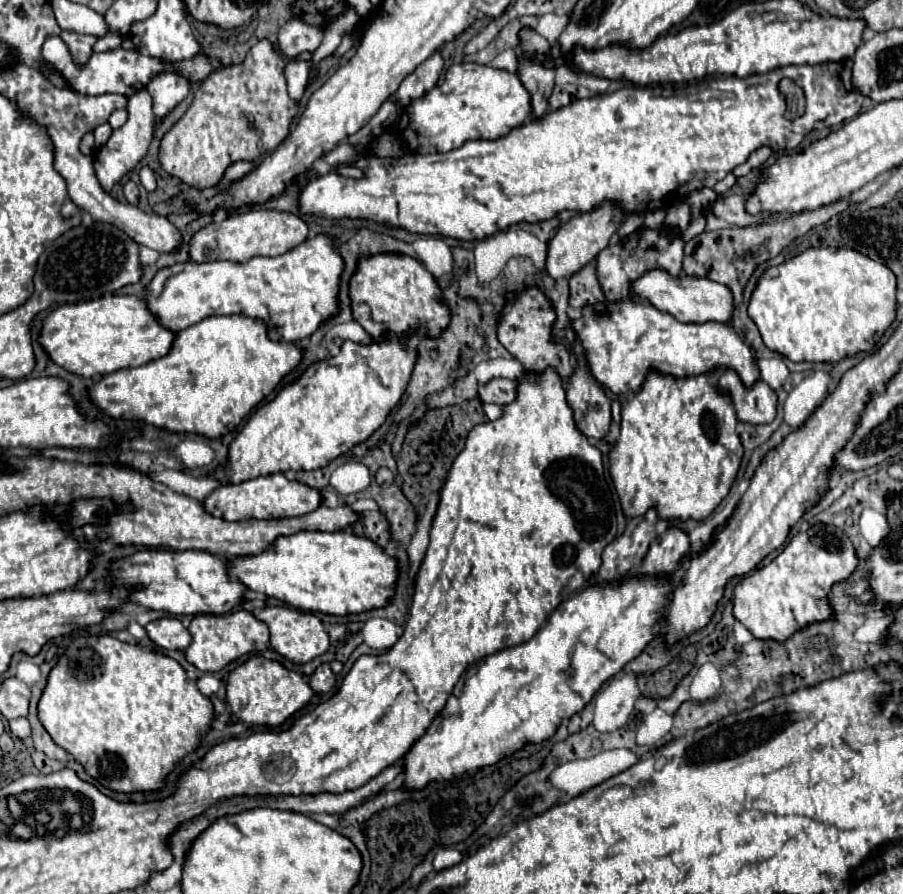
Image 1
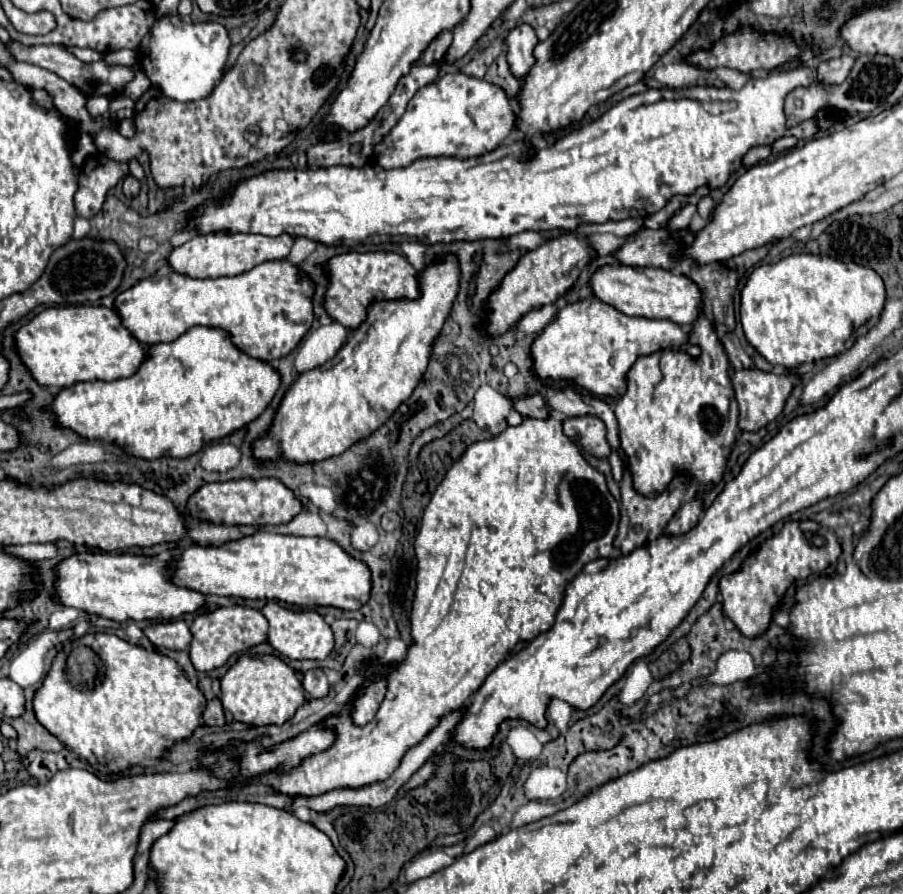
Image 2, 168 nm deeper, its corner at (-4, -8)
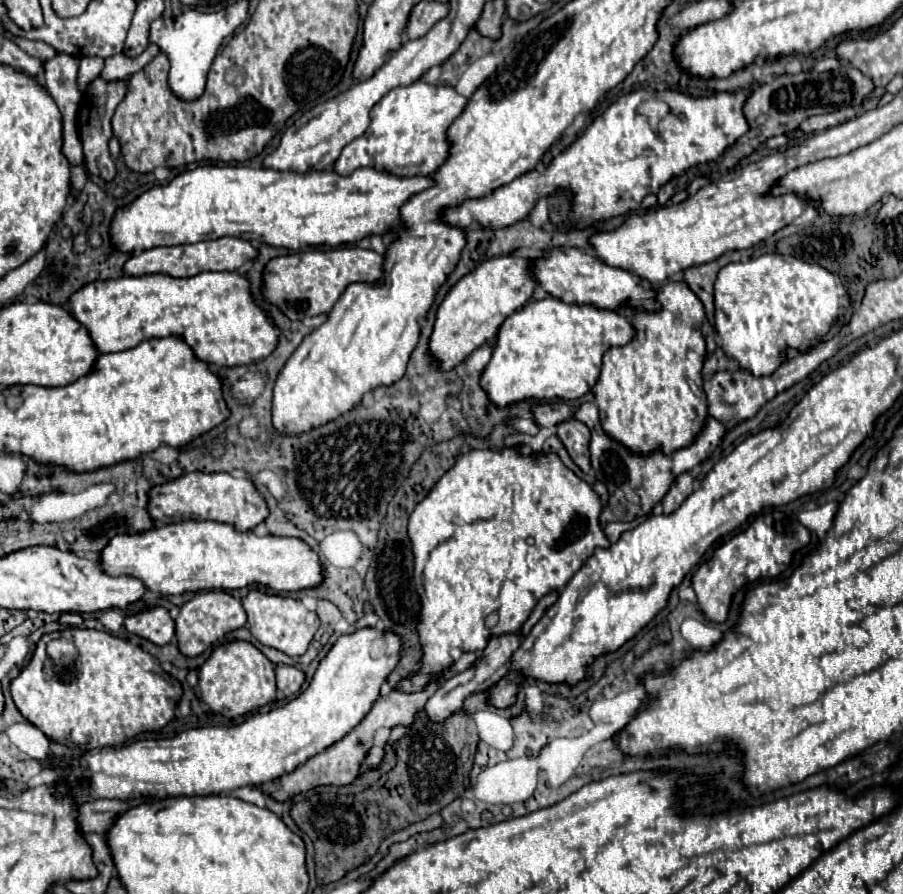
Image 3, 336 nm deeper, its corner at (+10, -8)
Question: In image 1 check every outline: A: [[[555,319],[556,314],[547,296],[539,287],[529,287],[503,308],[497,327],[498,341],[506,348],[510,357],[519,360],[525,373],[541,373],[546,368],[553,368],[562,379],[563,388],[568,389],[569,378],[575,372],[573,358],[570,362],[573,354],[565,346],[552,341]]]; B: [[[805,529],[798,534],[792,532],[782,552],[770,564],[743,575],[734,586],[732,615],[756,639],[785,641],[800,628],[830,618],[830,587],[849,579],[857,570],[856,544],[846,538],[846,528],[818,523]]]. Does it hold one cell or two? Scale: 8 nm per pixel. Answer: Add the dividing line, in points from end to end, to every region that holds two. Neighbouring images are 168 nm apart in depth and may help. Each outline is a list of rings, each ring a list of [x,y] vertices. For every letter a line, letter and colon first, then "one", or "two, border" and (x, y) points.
A: one
B: one

